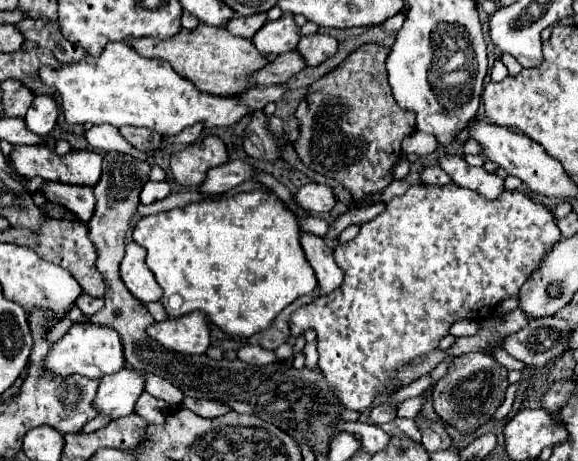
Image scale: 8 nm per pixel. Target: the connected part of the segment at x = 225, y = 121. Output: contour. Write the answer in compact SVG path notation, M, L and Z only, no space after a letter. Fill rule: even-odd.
M125 42L107 44L99 58L85 56L81 62L77 62L73 66L69 66L69 64L67 66L61 66L59 70L41 68L39 76L41 76L41 80L45 84L57 88L57 92L61 96L61 108L63 108L65 120L69 124L85 124L85 122L91 122L91 124L111 124L115 128L121 128L121 126L129 124L129 126L143 126L143 128L155 130L161 136L179 134L183 128L189 128L189 126L193 126L197 122L203 122L205 128L233 126L243 116L247 116L247 114L251 114L255 110L263 110L269 102L277 102L283 96L283 92L285 92L283 86L253 86L253 88L249 88L245 94L241 94L237 98L213 96L213 94L207 94L207 92L201 92L199 88L195 88L189 80L185 80L183 76L179 76L171 68L171 64L167 64L165 60L145 58L145 56L137 54Z

